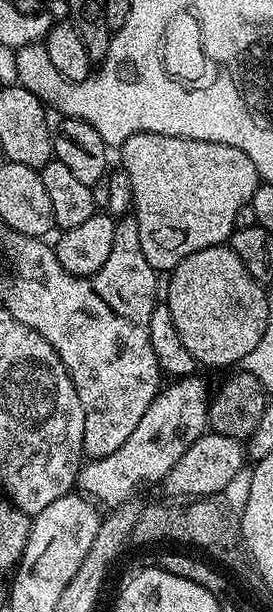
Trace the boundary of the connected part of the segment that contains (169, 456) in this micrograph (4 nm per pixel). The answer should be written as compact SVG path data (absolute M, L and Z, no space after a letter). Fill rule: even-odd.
M200 376L169 381L156 395L150 408L146 408L142 420L138 420L134 432L130 432L126 444L122 444L118 452L110 452L110 456L93 458L81 465L78 475L79 489L93 503L111 508L129 501L133 497L132 489L143 482L163 483L170 468L174 468L174 464L182 460L182 452L186 452L186 448L190 448L194 440L205 434L209 401L210 386L208 390Z

